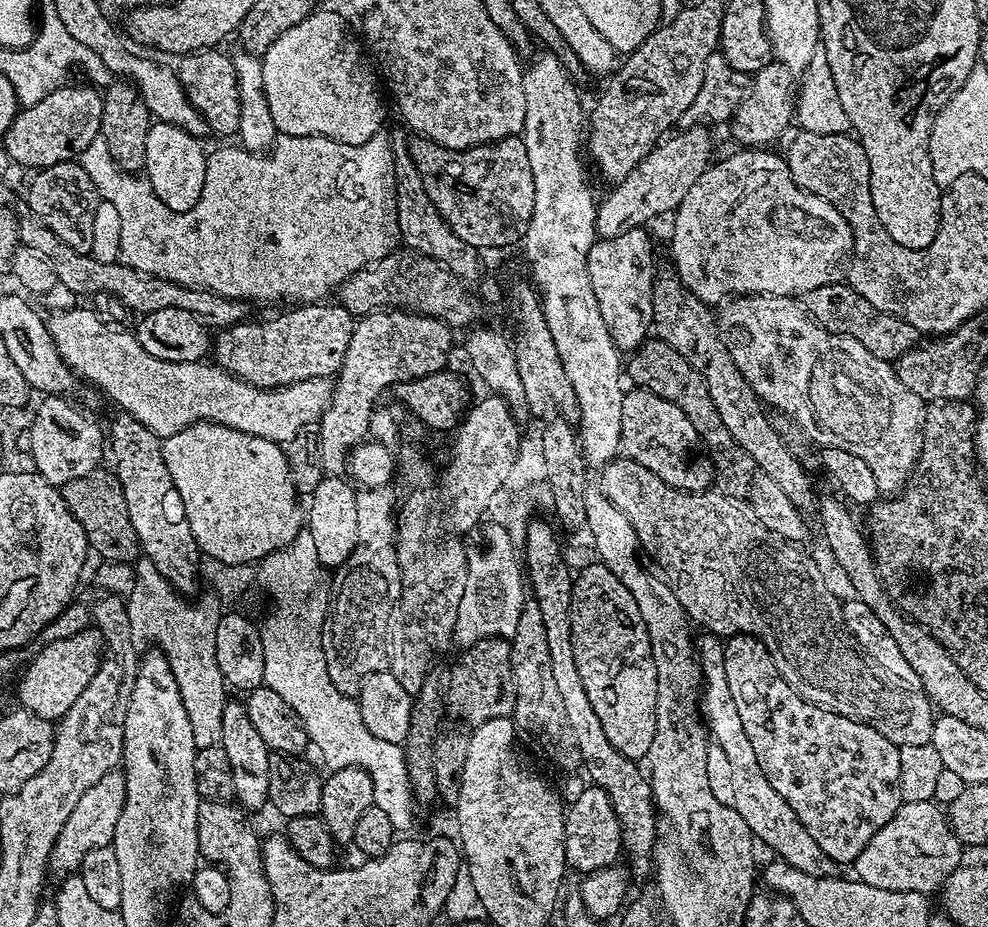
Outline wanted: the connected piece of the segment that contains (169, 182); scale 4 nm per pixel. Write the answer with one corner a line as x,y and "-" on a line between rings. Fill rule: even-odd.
153,123
146,134
146,162
143,171
154,194
172,212
185,212
198,202
206,182
206,148
197,137
176,125

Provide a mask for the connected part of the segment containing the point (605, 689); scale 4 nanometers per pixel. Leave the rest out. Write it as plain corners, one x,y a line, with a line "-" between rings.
593,562
575,573
570,602
570,638
574,642
574,662
578,662
586,698
590,700
594,714
598,714
598,722
602,722
610,746
627,760
643,761
650,750
650,742
654,742
658,670
654,666
648,627
642,618
642,610
638,610
638,602
634,602
634,594
630,594
604,564

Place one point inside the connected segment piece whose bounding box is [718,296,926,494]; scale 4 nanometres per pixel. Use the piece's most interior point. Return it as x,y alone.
844,398

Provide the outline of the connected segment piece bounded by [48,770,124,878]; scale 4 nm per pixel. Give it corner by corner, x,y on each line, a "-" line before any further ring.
113,770
102,774
82,798
78,798
74,810
70,810
70,818
66,818
66,826
62,826
62,834
52,847
52,853
48,859
48,868
57,872
57,877
64,878
75,873
80,867
82,858
90,854
95,848
106,848
111,845
114,838
114,830
118,826
118,818
122,814
124,805
124,774
123,771

